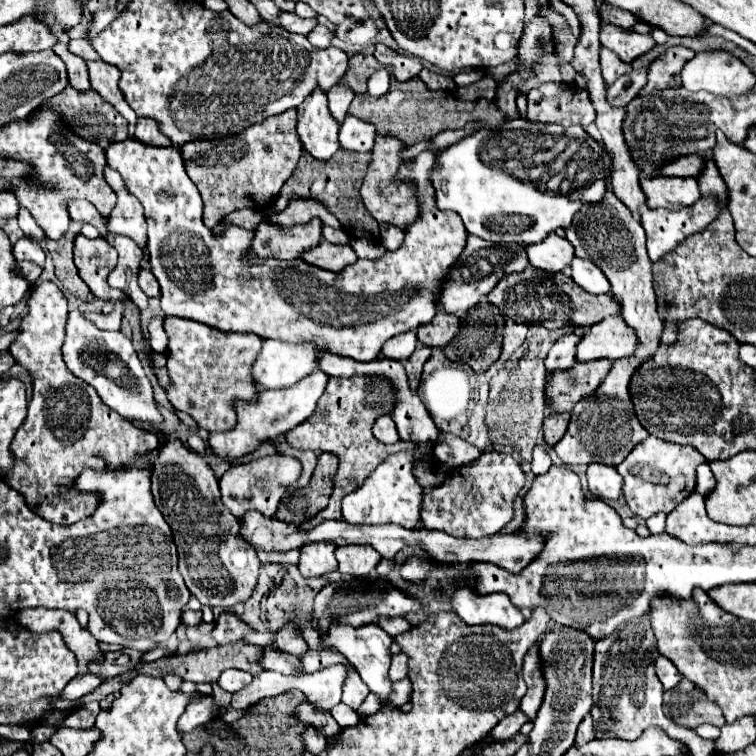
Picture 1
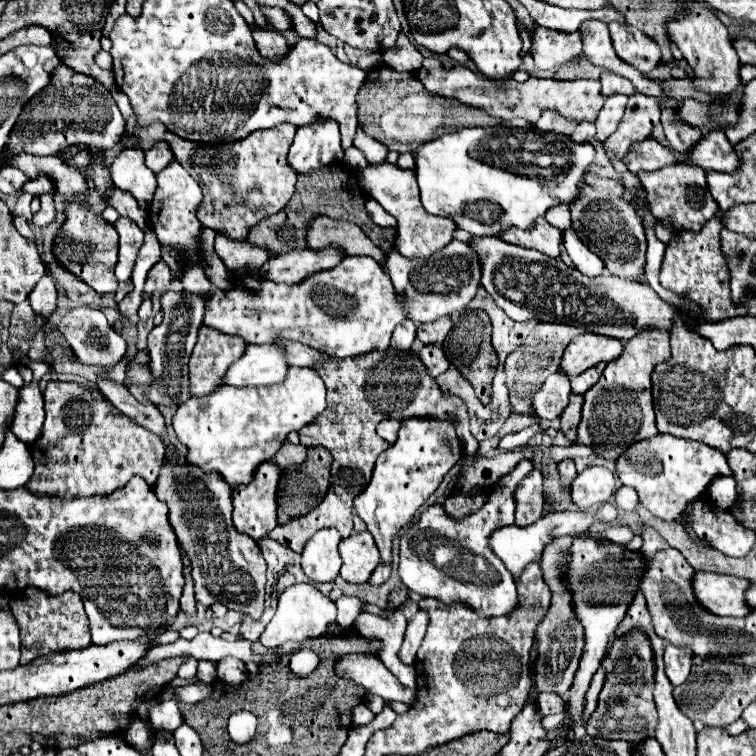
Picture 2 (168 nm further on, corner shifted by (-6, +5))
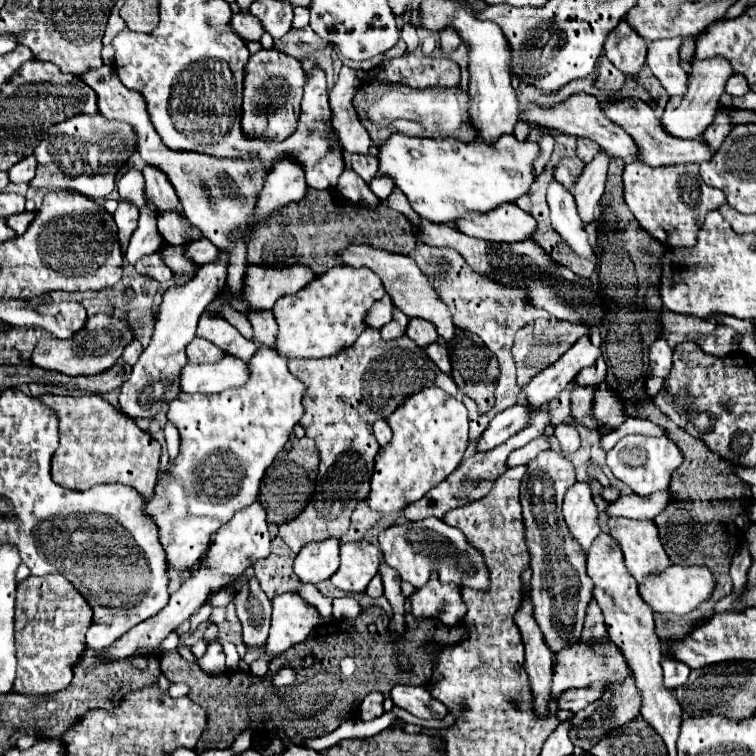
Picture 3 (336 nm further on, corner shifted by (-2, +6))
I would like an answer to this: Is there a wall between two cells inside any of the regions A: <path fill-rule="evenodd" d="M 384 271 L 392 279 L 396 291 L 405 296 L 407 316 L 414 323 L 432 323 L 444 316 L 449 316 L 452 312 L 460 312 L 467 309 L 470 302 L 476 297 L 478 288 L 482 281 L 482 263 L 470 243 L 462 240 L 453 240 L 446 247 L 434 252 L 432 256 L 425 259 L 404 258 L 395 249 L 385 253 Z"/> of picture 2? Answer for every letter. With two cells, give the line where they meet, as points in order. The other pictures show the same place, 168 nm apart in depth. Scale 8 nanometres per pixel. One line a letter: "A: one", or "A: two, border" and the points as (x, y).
A: one

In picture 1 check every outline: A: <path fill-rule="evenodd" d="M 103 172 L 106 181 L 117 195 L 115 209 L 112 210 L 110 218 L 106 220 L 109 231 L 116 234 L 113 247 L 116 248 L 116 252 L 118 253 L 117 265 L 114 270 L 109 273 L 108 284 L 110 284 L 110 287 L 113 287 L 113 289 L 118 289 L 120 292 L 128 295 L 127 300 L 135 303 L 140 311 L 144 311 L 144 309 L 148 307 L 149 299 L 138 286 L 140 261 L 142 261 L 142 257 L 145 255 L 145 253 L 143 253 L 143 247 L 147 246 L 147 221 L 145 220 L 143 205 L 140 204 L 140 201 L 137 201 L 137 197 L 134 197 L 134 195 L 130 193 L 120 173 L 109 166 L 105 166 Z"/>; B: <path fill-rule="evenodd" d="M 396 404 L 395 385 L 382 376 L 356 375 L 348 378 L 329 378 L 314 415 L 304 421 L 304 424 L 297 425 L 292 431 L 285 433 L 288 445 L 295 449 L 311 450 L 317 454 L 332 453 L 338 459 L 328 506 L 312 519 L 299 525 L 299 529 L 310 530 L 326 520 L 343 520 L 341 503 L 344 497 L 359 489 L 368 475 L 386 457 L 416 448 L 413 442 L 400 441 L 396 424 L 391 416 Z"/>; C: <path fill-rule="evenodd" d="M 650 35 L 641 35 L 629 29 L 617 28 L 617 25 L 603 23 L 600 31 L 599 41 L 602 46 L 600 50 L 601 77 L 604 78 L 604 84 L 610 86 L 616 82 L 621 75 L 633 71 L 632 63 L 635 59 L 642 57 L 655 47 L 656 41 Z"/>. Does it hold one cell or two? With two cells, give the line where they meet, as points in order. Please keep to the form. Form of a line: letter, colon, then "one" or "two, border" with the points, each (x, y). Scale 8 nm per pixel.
A: two, border (116, 234), (122, 233), (129, 236), (142, 248)
B: two, border (390, 416), (380, 416), (373, 423), (371, 432), (378, 440), (385, 443), (399, 441)
C: two, border (602, 47), (609, 48), (622, 61), (629, 64)

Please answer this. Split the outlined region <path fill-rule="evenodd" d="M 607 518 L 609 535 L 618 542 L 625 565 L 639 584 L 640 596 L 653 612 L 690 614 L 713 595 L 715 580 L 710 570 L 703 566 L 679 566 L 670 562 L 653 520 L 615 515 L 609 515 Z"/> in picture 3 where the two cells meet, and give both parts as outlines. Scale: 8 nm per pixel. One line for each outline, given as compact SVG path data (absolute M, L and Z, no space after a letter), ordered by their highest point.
M609 515L610 536L618 542L625 565L638 584L647 575L673 565L666 555L659 531L651 519L633 519Z
M672 565L666 570L659 570L655 574L647 575L639 583L639 592L643 602L656 613L674 613L676 615L690 614L697 610L702 602L706 602L713 595L715 580L708 568L703 566Z

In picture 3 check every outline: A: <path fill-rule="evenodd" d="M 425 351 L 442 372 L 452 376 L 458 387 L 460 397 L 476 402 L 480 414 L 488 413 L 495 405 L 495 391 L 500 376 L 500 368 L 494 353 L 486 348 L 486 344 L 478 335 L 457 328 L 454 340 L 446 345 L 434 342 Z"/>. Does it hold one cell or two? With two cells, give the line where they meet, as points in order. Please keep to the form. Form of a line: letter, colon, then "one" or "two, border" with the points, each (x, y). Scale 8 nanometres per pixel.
A: two, border (447, 344), (446, 349), (450, 355), (451, 374)

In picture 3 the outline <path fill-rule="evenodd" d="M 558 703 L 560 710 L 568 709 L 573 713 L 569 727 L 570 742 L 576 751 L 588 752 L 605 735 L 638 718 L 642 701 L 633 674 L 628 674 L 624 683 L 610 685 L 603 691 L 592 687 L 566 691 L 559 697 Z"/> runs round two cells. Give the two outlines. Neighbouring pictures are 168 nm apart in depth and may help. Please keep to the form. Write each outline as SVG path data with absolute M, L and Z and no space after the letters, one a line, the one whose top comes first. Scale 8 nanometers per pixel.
M628 674L624 683L610 685L603 690L602 698L599 701L591 703L590 706L573 714L569 727L570 742L574 744L576 751L588 752L605 735L616 731L618 727L625 726L632 719L638 718L641 704L640 692L636 688L633 674Z
M592 687L572 689L562 693L561 697L559 697L559 709L568 709L568 711L574 714L584 709L584 707L590 706L591 703L599 701L602 695L602 690L592 689Z

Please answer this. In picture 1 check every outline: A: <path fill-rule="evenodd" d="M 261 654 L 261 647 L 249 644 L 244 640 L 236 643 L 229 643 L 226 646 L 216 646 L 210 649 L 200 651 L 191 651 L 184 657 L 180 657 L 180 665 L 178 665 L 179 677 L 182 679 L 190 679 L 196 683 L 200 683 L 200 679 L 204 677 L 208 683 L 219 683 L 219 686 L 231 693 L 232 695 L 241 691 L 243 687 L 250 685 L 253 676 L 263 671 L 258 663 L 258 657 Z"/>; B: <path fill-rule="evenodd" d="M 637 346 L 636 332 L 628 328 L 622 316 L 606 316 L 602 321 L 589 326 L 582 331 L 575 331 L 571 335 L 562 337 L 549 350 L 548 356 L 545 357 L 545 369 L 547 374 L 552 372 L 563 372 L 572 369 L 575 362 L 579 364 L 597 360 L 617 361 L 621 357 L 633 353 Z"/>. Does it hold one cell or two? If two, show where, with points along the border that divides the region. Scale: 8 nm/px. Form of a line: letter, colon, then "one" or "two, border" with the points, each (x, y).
A: two, border (252, 676), (245, 670), (231, 667), (226, 668), (219, 675), (218, 682)
B: two, border (580, 332), (579, 340), (575, 344), (575, 361)

